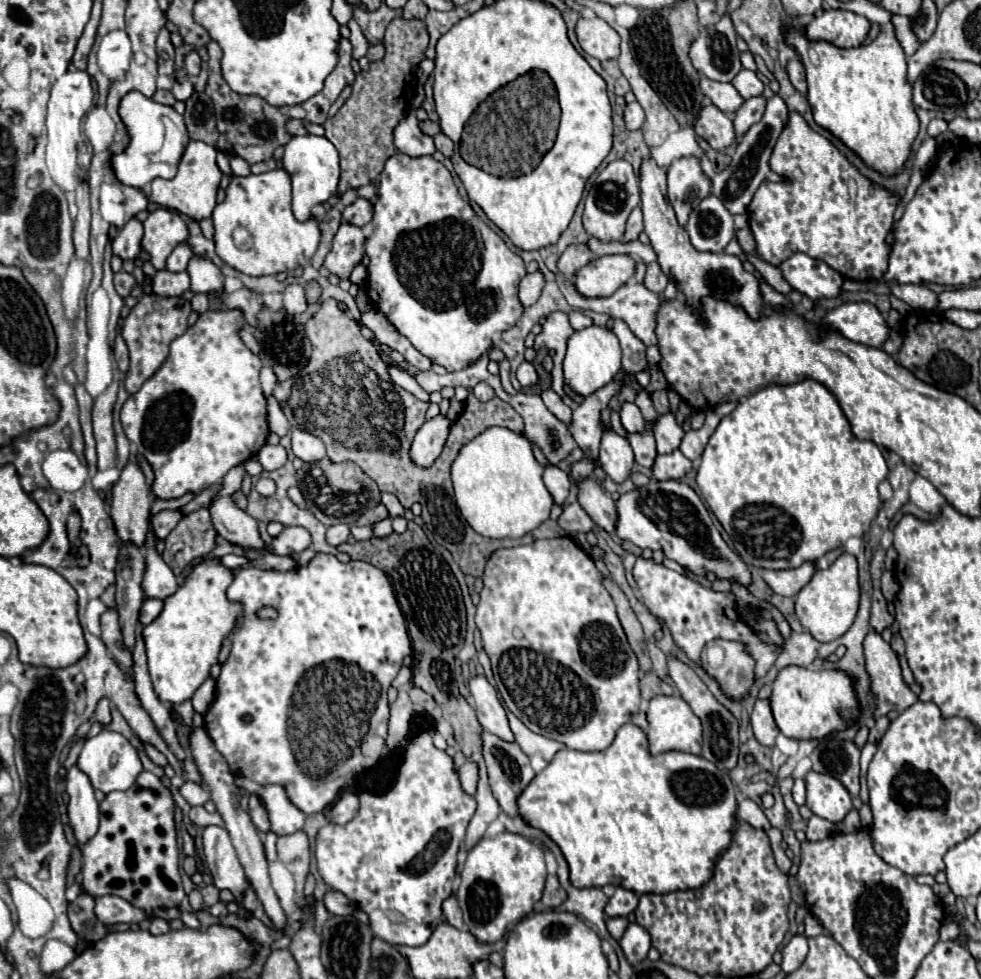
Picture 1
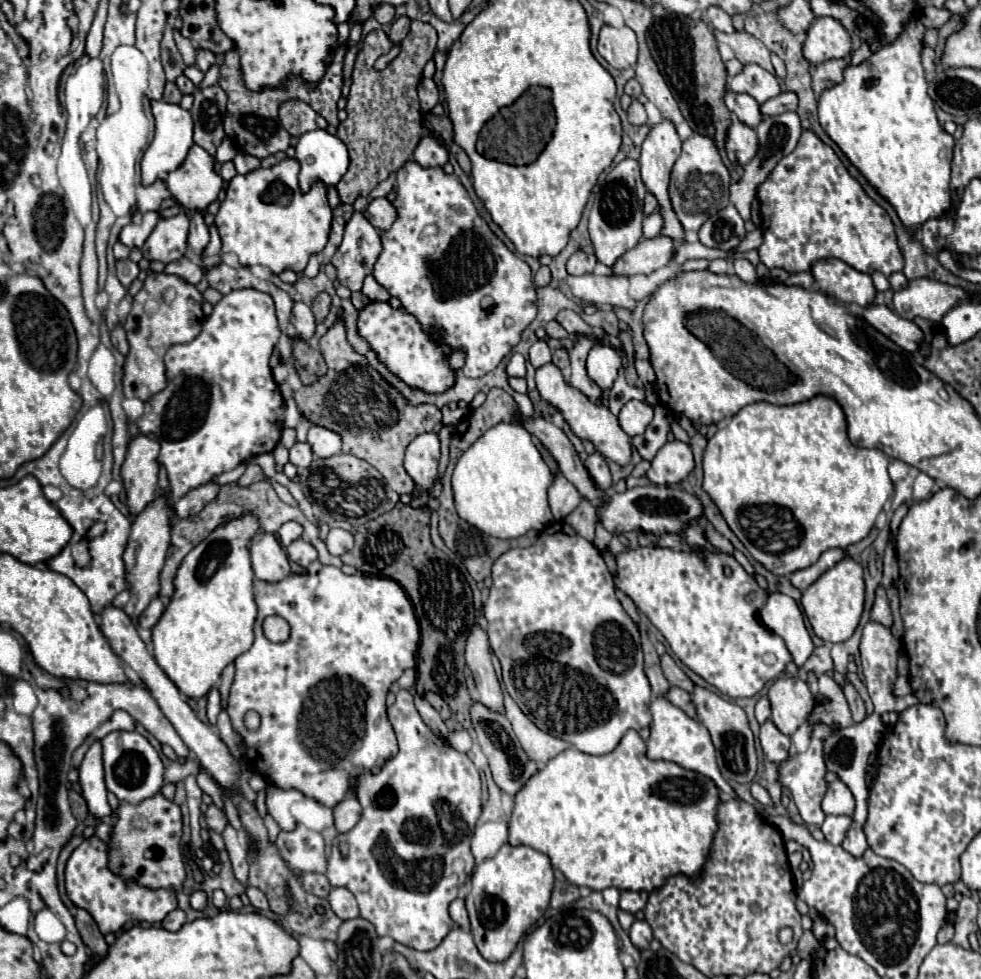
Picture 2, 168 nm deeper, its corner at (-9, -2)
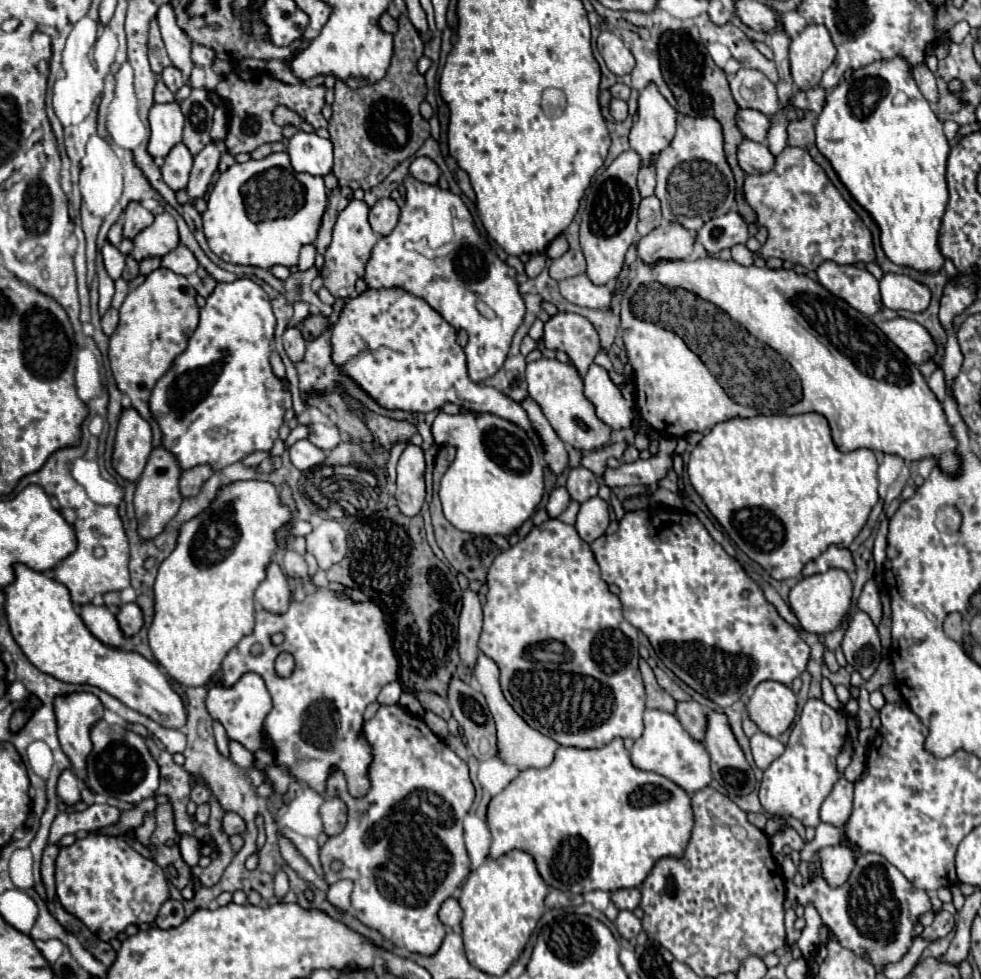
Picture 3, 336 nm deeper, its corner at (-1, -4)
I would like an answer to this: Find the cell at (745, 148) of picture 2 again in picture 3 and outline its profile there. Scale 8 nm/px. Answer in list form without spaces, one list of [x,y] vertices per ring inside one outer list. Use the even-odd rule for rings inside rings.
[[[743,138],[741,146],[737,146],[737,162],[745,174],[765,174],[771,170],[775,156],[765,144]]]

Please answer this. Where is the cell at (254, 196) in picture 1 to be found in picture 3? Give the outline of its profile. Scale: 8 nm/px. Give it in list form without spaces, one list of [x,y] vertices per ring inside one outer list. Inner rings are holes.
[[[277,152],[263,160],[233,164],[219,176],[203,214],[203,230],[209,248],[225,262],[265,270],[277,264],[293,268],[301,246],[315,242],[325,206],[327,190],[323,178],[295,172],[287,152]],[[251,178],[255,178],[255,212],[249,218],[241,190]]]

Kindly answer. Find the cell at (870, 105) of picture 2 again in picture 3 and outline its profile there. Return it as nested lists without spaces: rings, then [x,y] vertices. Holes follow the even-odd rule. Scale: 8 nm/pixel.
[[[901,56],[879,60],[859,68],[859,72],[853,72],[853,76],[837,84],[831,92],[827,92],[825,106],[817,116],[815,136],[819,152],[831,162],[839,180],[879,224],[881,246],[887,258],[899,266],[915,268],[919,272],[939,270],[945,260],[937,246],[937,232],[949,200],[945,182],[949,144],[943,134],[943,124],[937,120],[913,80],[909,62]]]

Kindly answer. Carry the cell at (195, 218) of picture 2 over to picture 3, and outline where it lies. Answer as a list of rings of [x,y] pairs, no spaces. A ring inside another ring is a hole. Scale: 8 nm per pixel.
[[[211,142],[195,156],[191,178],[189,178],[189,184],[187,184],[187,196],[189,196],[191,204],[205,196],[205,192],[211,184],[211,178],[217,172],[221,152],[223,152],[223,148]]]

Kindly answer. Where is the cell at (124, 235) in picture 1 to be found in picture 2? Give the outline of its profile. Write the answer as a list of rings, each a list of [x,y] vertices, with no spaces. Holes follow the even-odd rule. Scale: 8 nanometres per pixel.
[[[143,212],[143,214],[137,214],[133,218],[131,224],[127,224],[123,230],[121,230],[121,242],[129,248],[141,248],[145,244],[145,240],[149,238],[149,234],[153,232],[153,228],[157,226],[157,222],[161,220],[159,212]]]

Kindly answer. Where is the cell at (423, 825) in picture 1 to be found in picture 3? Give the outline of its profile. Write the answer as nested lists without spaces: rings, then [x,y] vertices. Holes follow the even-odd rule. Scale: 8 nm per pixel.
[[[391,704],[391,706],[381,706],[379,712],[365,722],[365,736],[369,740],[369,744],[373,746],[373,764],[371,764],[371,770],[369,770],[369,776],[371,776],[371,790],[365,798],[359,798],[359,800],[353,800],[347,792],[347,784],[345,784],[345,776],[343,772],[333,772],[327,780],[327,796],[339,796],[347,808],[349,808],[349,822],[345,826],[345,830],[337,836],[331,836],[325,846],[321,848],[321,864],[323,864],[323,872],[325,872],[325,882],[327,884],[335,884],[337,880],[341,878],[347,878],[347,880],[353,880],[353,894],[351,894],[351,904],[355,908],[355,916],[369,928],[377,930],[383,938],[391,940],[397,948],[401,950],[407,950],[407,952],[417,952],[417,954],[425,954],[425,956],[431,956],[443,942],[445,938],[445,926],[441,924],[437,912],[439,912],[439,906],[453,894],[453,890],[463,882],[463,878],[469,874],[469,868],[471,868],[471,862],[469,862],[469,856],[467,856],[467,850],[465,850],[465,844],[463,844],[463,820],[473,804],[473,798],[475,798],[475,788],[473,788],[473,782],[469,778],[469,768],[467,764],[453,752],[449,750],[449,746],[437,738],[423,720],[411,716],[407,710],[403,710],[399,704]],[[337,858],[343,862],[343,870],[339,872],[333,872],[329,868],[331,860]]]

